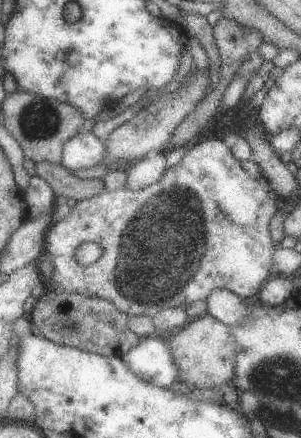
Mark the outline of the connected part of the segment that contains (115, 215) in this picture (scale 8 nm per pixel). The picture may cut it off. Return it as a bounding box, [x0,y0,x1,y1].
[44,138,281,317]

